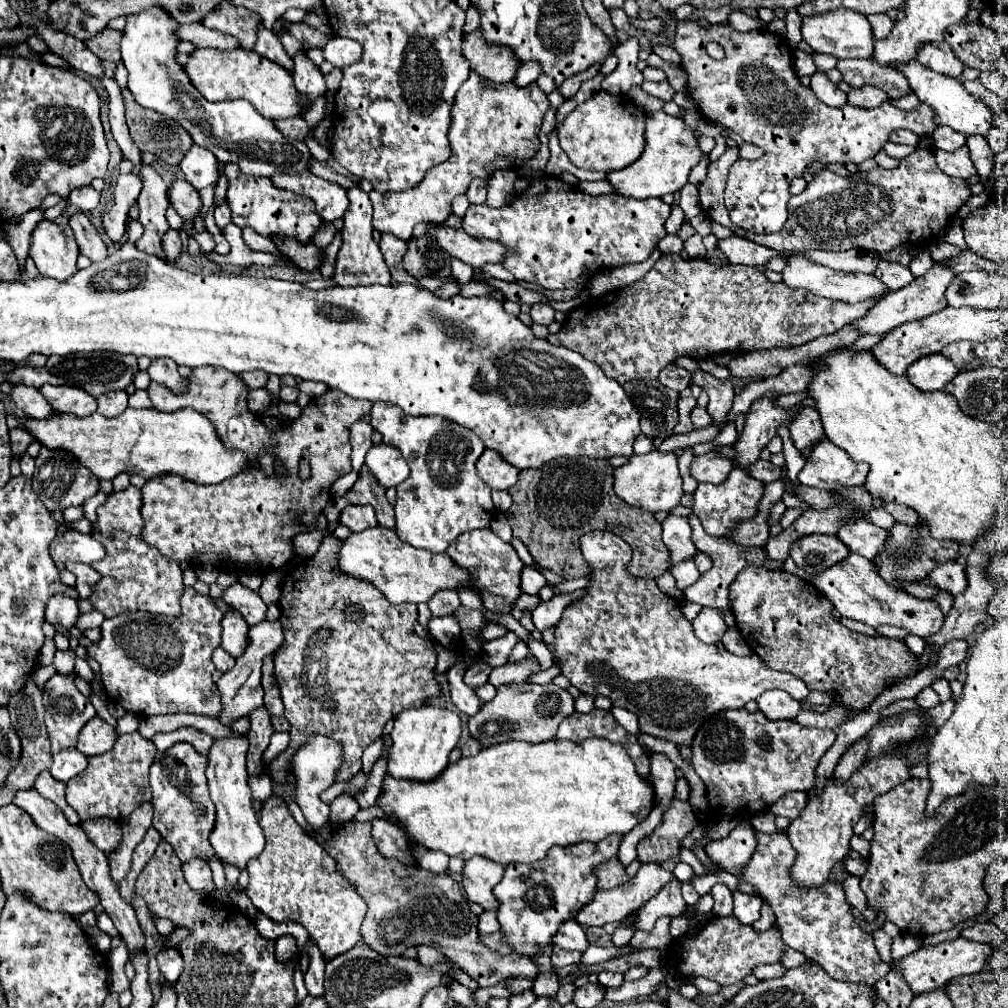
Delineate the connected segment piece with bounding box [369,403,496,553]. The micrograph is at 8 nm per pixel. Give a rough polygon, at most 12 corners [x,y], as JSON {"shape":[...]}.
{"shape":[[373,403],[371,425],[411,473],[397,535],[445,553],[489,527],[483,441],[431,415]]}

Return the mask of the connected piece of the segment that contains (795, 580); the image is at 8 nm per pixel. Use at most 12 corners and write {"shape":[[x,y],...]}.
{"shape":[[745,567],[731,607],[761,661],[865,709],[917,675],[847,629],[817,589]]}

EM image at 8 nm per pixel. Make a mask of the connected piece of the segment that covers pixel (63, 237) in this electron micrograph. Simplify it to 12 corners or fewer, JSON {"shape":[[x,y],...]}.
{"shape":[[43,219],[29,253],[43,277],[77,273],[79,247],[69,225]]}

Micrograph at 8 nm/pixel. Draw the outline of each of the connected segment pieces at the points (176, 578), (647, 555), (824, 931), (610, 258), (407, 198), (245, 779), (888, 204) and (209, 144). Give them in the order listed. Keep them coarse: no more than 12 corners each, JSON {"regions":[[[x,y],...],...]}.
{"regions":[[[141,491],[111,493],[91,535],[105,559],[87,601],[181,615],[183,571],[141,537]],[[561,457],[507,489],[513,537],[563,579],[611,531],[631,575],[669,569],[661,523],[615,495],[607,459]],[[757,831],[741,881],[783,941],[839,981],[889,973],[841,881],[801,889],[787,837]],[[559,177],[471,205],[463,229],[509,245],[543,289],[645,261],[671,205],[591,197]],[[537,87],[457,91],[453,155],[417,189],[371,191],[373,227],[407,241],[443,223],[473,179],[537,155]],[[245,735],[213,739],[205,777],[211,845],[239,869],[265,845]],[[737,147],[709,163],[703,213],[779,253],[929,247],[973,195],[931,149],[895,169],[821,171],[779,233],[723,203]],[[165,9],[129,15],[133,99],[243,173],[299,173],[311,157],[245,99],[211,103],[175,63]]]}

